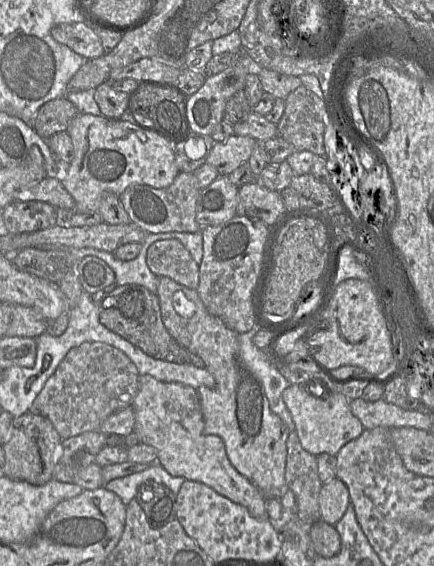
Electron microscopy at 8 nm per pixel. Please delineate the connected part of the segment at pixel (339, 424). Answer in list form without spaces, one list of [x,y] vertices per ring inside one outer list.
[[[290,385],[283,391],[282,398],[292,416],[302,448],[312,455],[328,453],[336,456],[346,443],[364,431],[362,423],[350,409],[350,400],[341,392],[318,398],[309,394],[305,385]]]

